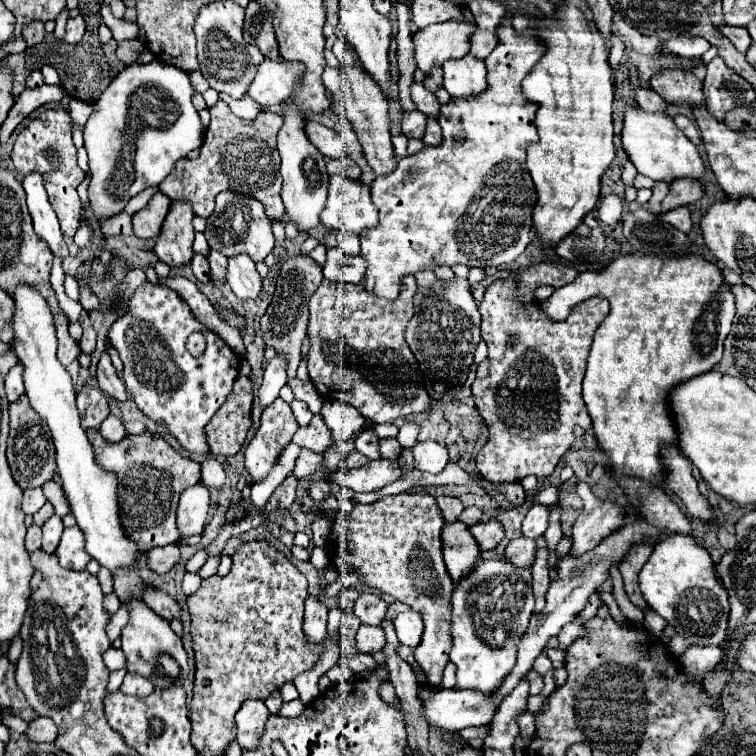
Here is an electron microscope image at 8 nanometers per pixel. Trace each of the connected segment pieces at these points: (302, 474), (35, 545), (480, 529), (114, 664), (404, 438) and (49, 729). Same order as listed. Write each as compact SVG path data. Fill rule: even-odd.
M303 449L297 463L295 463L295 469L293 469L293 475L301 481L311 481L311 477L315 475L315 471L319 471L323 465L323 455L315 453L315 451L309 451L309 449Z
M31 525L27 529L27 537L25 537L25 547L29 553L41 549L41 527L39 525Z
M497 519L487 521L487 523L479 523L471 527L471 535L475 537L477 545L481 547L481 551L487 549L495 549L499 545L499 541L505 537L503 527L497 523Z
M107 649L103 659L105 659L105 665L109 667L109 671L123 669L125 667L125 657L123 657L123 651L121 649Z
M405 423L401 429L399 429L399 435L397 435L397 441L403 445L403 447L413 447L417 443L417 433L419 433L419 427L415 423Z
M37 717L35 721L29 721L29 727L25 731L25 739L29 743L53 743L57 737L57 725L49 717Z

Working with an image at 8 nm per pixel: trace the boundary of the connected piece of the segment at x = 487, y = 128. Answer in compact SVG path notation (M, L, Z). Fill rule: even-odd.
M505 15L501 25L495 29L499 45L485 59L487 65L487 91L471 99L453 99L449 105L441 107L439 125L443 129L441 145L425 145L419 153L399 159L397 169L391 175L377 177L371 185L371 195L375 207L379 209L379 225L375 231L361 235L361 257L367 261L363 275L363 285L367 293L381 299L395 301L401 293L401 279L415 275L423 269L435 269L439 265L469 265L469 267L489 267L513 263L531 243L531 209L535 207L535 187L527 173L525 161L527 145L537 141L535 111L537 105L523 97L521 81L537 65L545 53L543 41L535 31L515 31L511 25L511 15ZM493 167L503 167L503 171L515 173L489 173Z

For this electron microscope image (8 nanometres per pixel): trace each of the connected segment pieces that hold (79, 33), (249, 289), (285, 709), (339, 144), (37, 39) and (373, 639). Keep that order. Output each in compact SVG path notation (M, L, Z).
M81 15L75 17L75 19L69 17L65 41L67 41L67 43L77 43L77 41L83 37L83 33L85 33L85 21L83 21L83 17L81 17Z
M235 255L229 259L227 283L241 301L249 301L261 295L263 279L257 273L255 263L247 255Z
M295 699L295 701L285 703L285 705L281 707L281 713L279 713L279 715L283 715L283 717L297 717L297 715L303 713L303 709L305 709L303 701L301 701L301 699Z
M307 119L305 121L305 133L309 137L309 141L327 157L333 159L341 159L347 155L345 151L345 143L339 137L339 133L331 127L325 127L323 123L317 123L315 119Z
M35 19L35 21L31 21L31 23L27 23L27 25L23 27L23 37L27 39L27 47L41 43L41 41L43 41L43 37L45 37L43 23L41 23L41 21L37 21L37 19Z
M361 625L357 631L357 649L359 653L373 655L381 651L385 645L385 633L381 627L371 627L371 625Z

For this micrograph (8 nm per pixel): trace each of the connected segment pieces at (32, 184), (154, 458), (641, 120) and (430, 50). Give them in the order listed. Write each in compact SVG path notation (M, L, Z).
M31 173L23 179L23 189L27 193L27 207L33 217L33 229L39 239L43 239L51 253L59 259L69 257L69 249L63 241L63 235L59 231L59 221L55 217L55 211L49 203L43 179L39 173Z
M89 429L87 437L95 447L97 463L107 471L117 473L119 477L119 507L125 533L135 539L143 551L157 545L177 543L179 495L183 493L183 489L201 481L199 463L175 451L161 435L149 431L143 435L127 435L119 443L105 441L97 429Z
M641 109L625 111L621 137L623 137L623 149L627 151L629 159L637 167L637 171L641 175L651 177L653 181L671 183L681 177L703 179L703 175L705 175L705 163L699 155L699 149L675 127L675 123L669 115L645 113Z
M447 21L413 33L415 63L423 73L441 67L445 59L461 59L469 53L469 37L477 27L469 21Z

